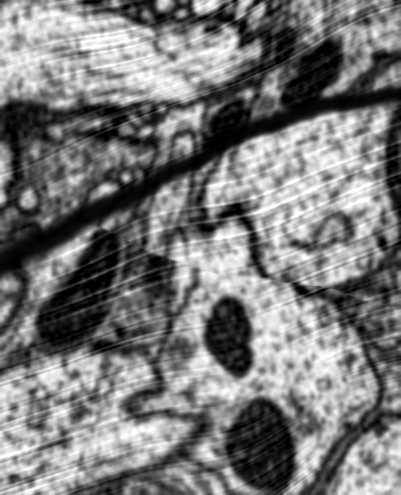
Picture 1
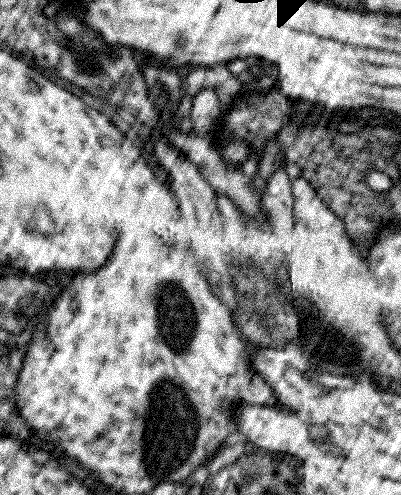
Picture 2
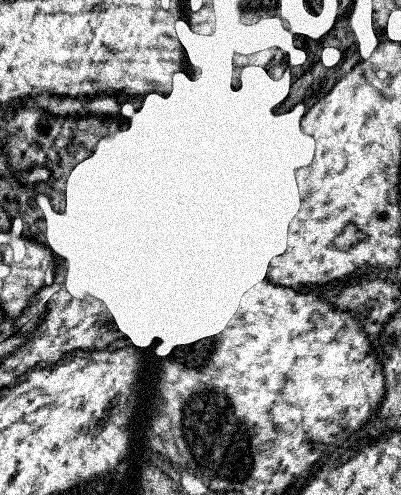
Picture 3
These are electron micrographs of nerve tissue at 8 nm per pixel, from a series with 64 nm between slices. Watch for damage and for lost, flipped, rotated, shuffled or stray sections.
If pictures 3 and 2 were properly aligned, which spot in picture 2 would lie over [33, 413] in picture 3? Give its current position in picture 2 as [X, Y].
[400, 443]

